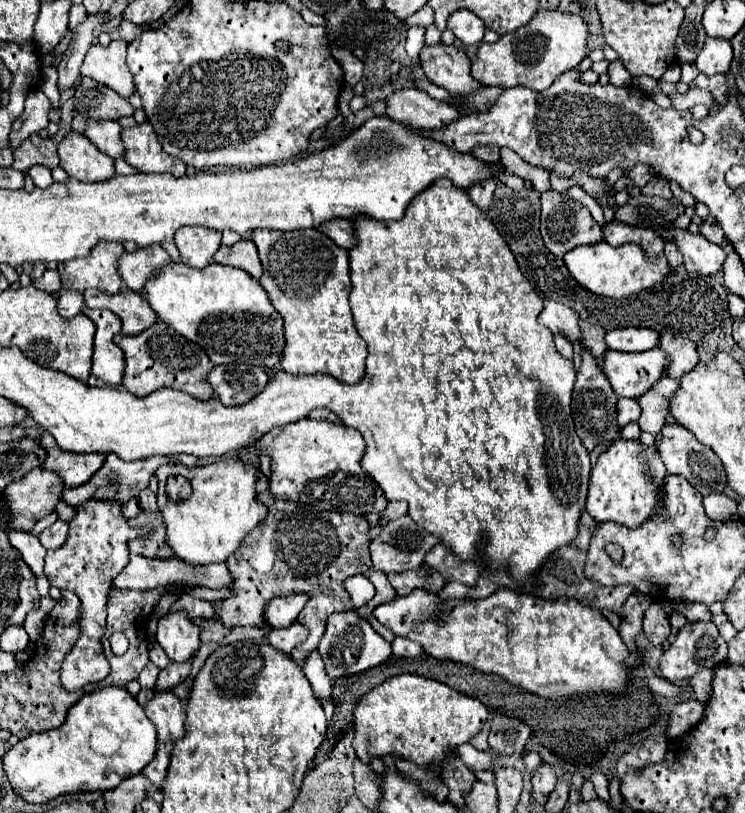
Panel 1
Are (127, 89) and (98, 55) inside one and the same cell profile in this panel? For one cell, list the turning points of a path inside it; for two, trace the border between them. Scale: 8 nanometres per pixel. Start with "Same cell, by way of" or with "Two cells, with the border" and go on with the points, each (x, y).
Same cell, by way of (112, 71)

